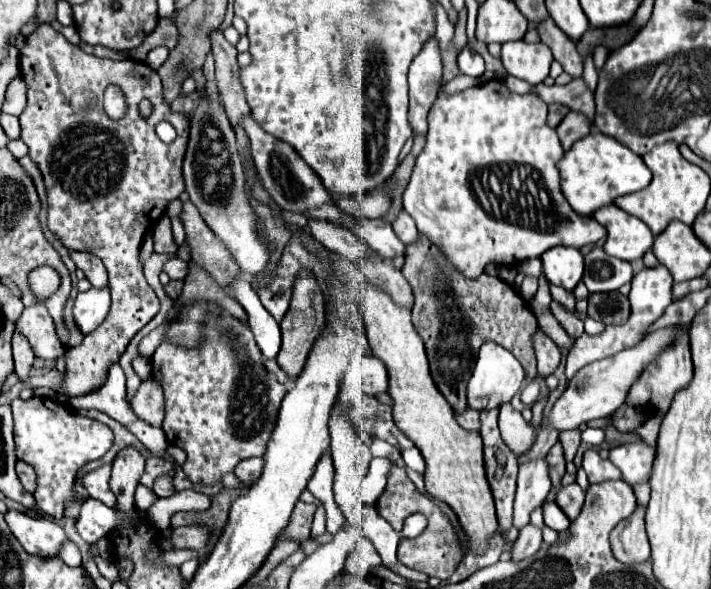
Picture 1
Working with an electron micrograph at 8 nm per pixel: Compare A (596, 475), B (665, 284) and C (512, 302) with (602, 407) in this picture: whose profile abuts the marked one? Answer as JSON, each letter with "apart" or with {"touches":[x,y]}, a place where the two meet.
{"A":"apart","B":{"touches":[609,356]},"C":"apart"}

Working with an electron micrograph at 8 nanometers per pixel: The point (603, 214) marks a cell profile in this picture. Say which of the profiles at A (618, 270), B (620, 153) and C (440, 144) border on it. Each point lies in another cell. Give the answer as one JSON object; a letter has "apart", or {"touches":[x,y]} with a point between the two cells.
{"A":{"touches":[616,256]},"B":{"touches":[602,206]},"C":{"touches":[600,224]}}

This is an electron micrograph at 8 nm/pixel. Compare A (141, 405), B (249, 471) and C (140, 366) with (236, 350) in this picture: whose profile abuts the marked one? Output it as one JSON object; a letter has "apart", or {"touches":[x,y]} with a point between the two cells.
{"A":{"touches":[163,398]},"B":{"touches":[246,458]},"C":{"touches":[152,368]}}

